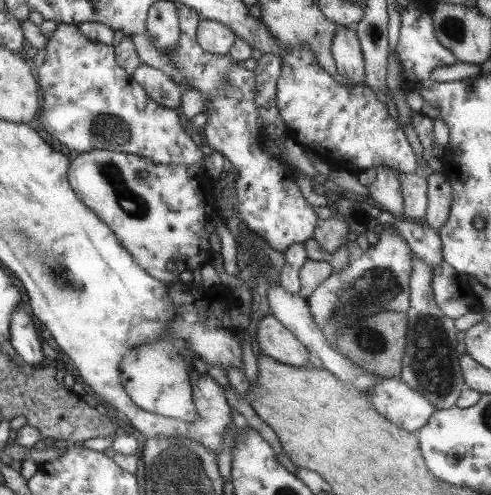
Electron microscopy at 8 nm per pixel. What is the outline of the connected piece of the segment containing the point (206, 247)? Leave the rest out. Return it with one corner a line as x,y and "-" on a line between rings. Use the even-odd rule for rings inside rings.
96,150
90,151
89,153
80,153
76,159
71,161
70,167
68,168
68,177
69,183
74,190
74,193
76,193
76,197
78,197
86,207
89,207
103,223
108,225
108,228
117,235
121,244
132,254
134,261
136,261
146,273
152,275
152,277
170,284
181,278
188,277
193,269
208,264
213,257
214,252
212,250
212,245
210,245
210,236
215,231
213,223
217,216
217,204
215,203
215,194
213,192
213,181
204,174
204,171
201,169
202,163
204,163
204,161
198,163
197,168
193,171
188,165
180,165
178,163
155,164
147,158
130,153

